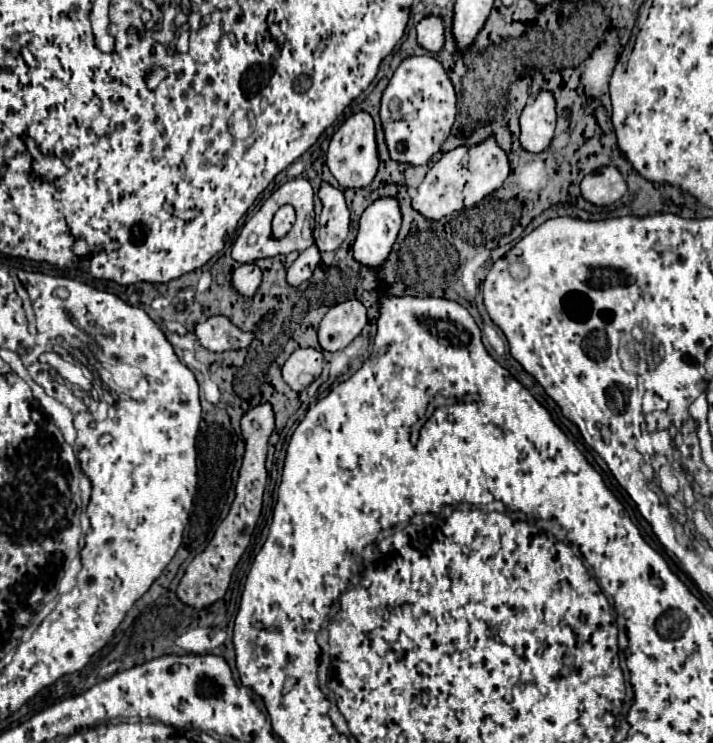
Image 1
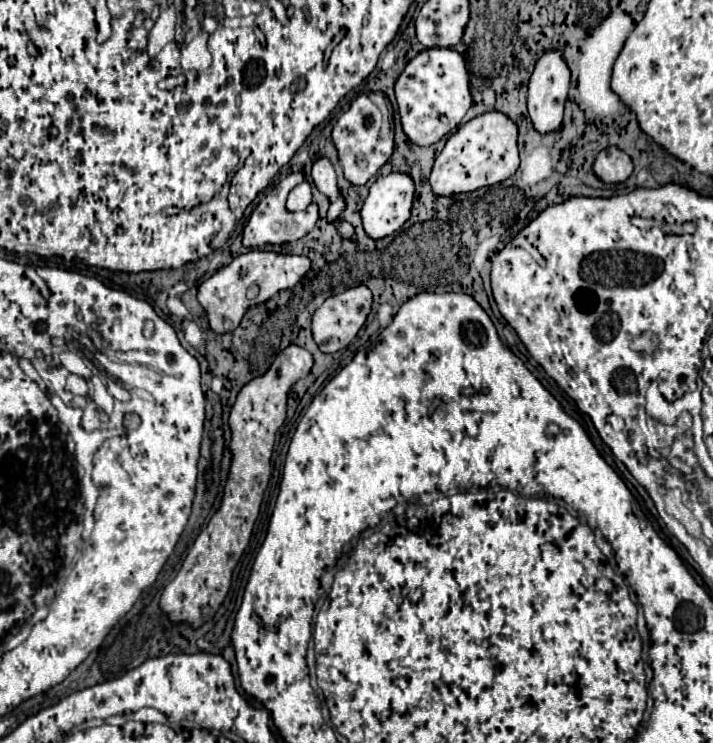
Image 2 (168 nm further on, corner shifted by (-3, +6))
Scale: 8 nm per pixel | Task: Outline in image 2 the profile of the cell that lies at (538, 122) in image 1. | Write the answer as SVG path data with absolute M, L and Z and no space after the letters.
M547 50L535 64L535 72L531 74L529 80L529 96L527 96L527 106L529 106L529 116L537 132L547 134L559 128L563 120L563 106L567 100L569 92L569 82L571 82L571 70L567 62L563 60L561 50Z

